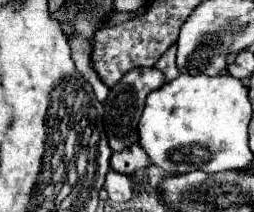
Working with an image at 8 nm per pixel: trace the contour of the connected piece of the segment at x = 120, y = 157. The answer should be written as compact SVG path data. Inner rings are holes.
M132 144L132 148L128 148L126 152L114 152L112 154L110 168L120 172L120 174L132 174L132 172L142 170L142 168L146 168L150 164L152 162L148 160L146 152L138 144Z

